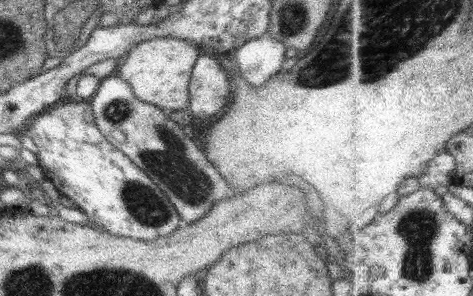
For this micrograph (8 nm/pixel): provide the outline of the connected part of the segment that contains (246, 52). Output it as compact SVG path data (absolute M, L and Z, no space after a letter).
M264 33L238 46L235 60L239 78L251 86L263 86L273 74L289 63L283 56L286 46Z

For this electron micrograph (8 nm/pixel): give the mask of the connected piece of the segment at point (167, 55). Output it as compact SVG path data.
M178 38L147 39L129 49L123 64L115 69L115 74L129 84L135 98L156 106L168 116L170 112L188 106L188 82L200 52L199 46Z

